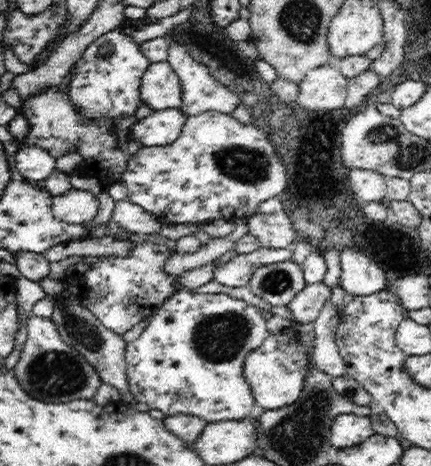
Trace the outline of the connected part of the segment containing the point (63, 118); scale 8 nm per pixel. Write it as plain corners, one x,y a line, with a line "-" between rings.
49,87
47,91
29,97
21,102
21,114
27,118
29,134
22,141
21,146
41,146
51,156
58,158
70,150
78,150
86,162
87,169
80,166
80,171
89,176
97,176
101,185
106,188
111,184
121,182
126,171
129,157
125,155
118,141
118,131
123,128
131,128
137,121
135,115
123,115
121,119
86,119
70,102
66,91
57,91
55,87

